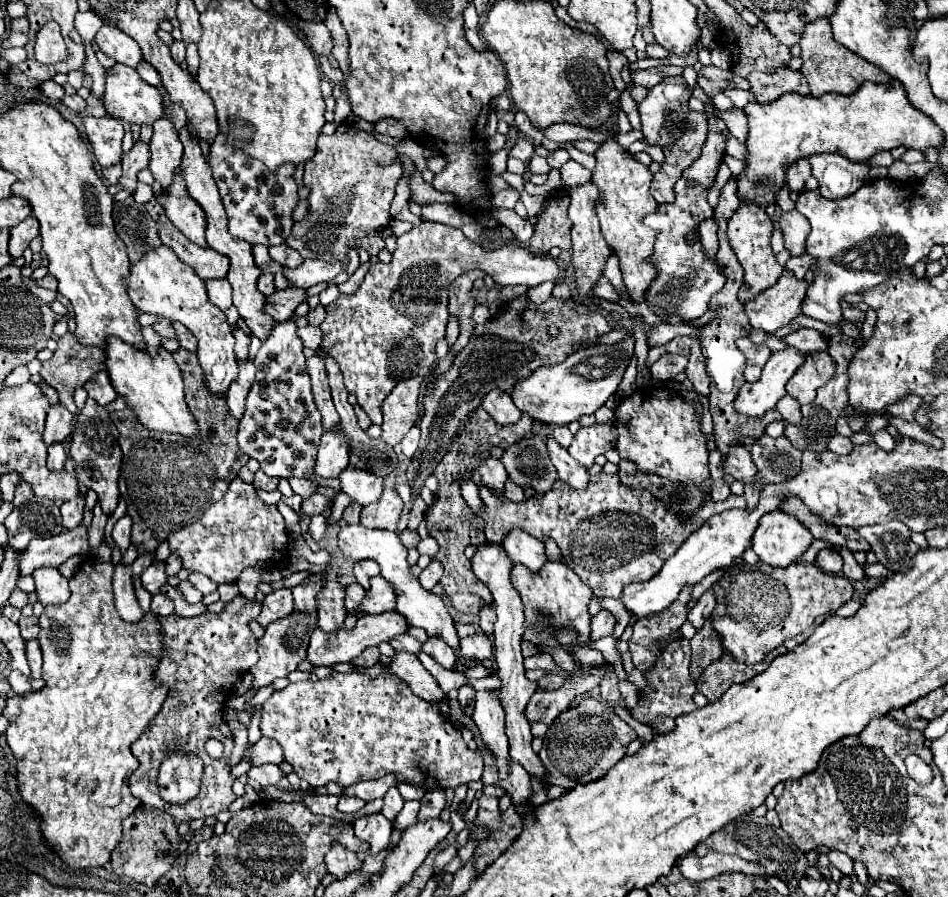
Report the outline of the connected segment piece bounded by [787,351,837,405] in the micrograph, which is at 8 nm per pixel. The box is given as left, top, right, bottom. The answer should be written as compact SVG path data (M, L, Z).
M805 353L803 365L795 371L795 375L787 383L787 393L797 399L801 405L807 405L813 401L819 387L823 387L837 369L837 363L833 357L823 353Z

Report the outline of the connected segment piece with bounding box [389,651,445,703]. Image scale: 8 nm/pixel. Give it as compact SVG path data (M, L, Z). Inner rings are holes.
M397 651L397 655L393 657L389 669L401 677L403 681L409 683L411 691L415 695L419 695L421 699L429 701L429 703L441 703L445 693L441 691L439 683L427 673L427 669L421 665L421 661L417 659L417 655L413 653L405 653L405 651Z

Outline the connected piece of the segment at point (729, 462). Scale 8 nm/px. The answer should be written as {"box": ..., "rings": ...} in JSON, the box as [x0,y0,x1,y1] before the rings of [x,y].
{"box":[723,443,757,483],"rings":[[[735,443],[723,459],[723,471],[735,479],[741,479],[743,483],[753,483],[757,469],[751,461],[751,453],[743,445]]]}

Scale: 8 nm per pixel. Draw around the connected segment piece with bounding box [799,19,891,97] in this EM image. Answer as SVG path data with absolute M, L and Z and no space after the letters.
M817 19L817 21L811 21L809 25L805 25L799 45L801 45L801 59L803 59L801 73L805 75L805 79L811 87L811 95L815 95L815 97L821 97L823 93L851 95L863 81L889 83L889 79L891 79L883 69L879 69L877 65L871 65L869 61L861 59L859 55L853 55L847 47L837 43L831 35L831 25L827 19Z

